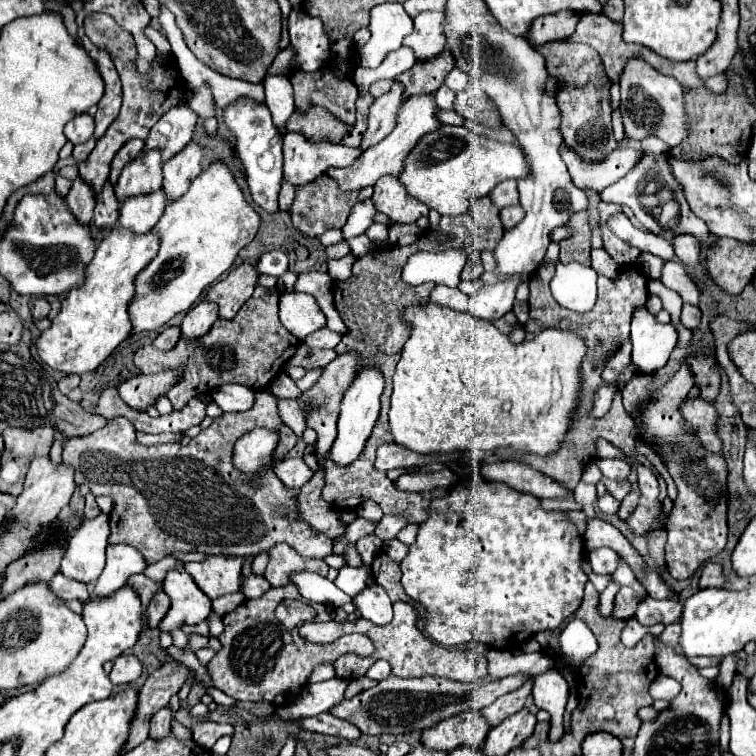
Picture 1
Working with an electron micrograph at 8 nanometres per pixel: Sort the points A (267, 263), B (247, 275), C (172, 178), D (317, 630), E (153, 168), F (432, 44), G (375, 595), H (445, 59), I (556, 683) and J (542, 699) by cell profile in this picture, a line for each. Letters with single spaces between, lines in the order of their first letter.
A
B
C
D
E
F
G
H
I J

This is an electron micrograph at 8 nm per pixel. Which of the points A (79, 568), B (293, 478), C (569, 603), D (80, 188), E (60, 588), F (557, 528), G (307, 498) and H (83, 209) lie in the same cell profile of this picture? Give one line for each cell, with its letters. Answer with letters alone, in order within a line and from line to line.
A
B
C F
D H
E
G

